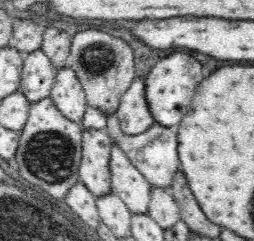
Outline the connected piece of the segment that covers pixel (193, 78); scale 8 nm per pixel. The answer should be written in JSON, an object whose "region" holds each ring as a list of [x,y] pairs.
{"region":[[[171,54],[159,60],[143,79],[146,86],[145,98],[154,122],[164,128],[173,128],[179,126],[183,114],[189,110],[195,88],[203,80],[203,68],[195,58],[187,54]]]}

